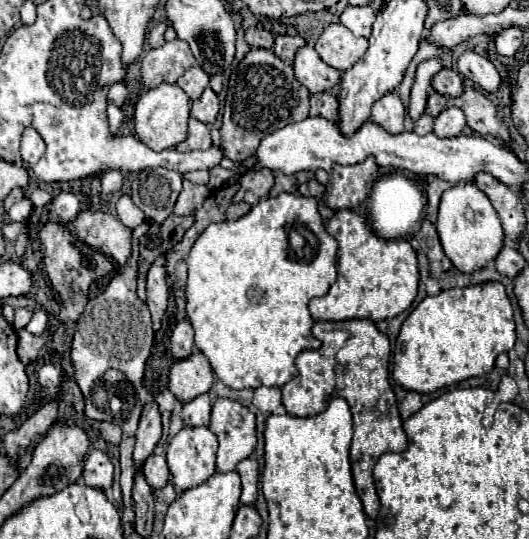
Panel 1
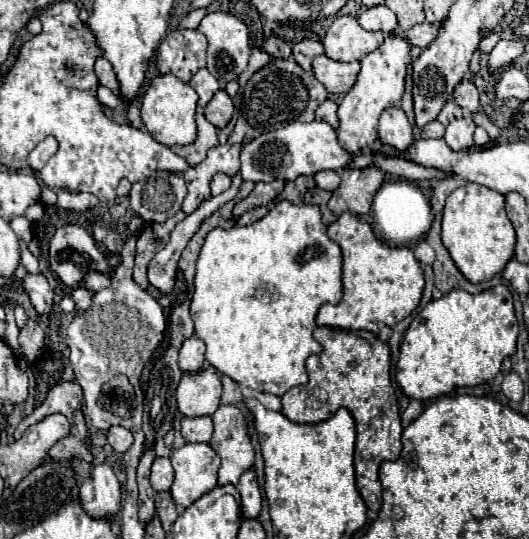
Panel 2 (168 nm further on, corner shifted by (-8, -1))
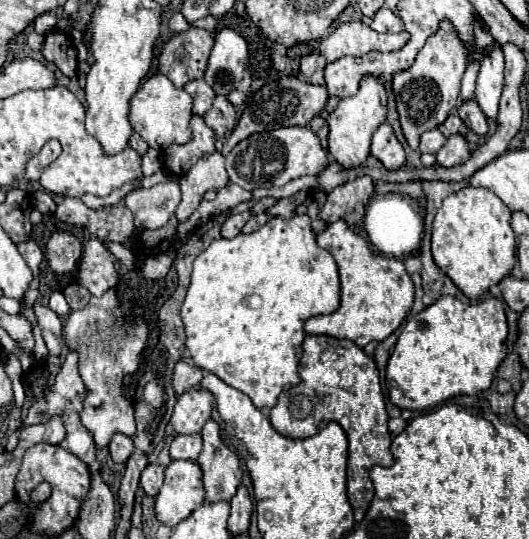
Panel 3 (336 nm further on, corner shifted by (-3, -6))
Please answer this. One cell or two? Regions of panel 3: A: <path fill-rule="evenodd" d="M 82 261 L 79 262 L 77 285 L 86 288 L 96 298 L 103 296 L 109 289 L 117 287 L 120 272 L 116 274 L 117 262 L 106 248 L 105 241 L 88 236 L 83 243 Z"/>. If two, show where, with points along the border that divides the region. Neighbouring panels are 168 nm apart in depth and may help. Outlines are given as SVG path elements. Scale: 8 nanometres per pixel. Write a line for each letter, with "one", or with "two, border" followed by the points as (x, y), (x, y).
A: one

